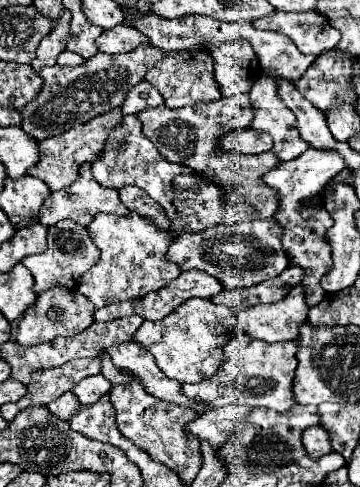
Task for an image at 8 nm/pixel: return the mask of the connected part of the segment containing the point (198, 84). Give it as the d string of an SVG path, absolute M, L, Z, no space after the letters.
M177 51L177 53L167 53L159 65L147 71L145 81L149 81L165 99L167 107L187 107L199 101L217 101L221 99L219 85L213 77L213 59L207 51Z

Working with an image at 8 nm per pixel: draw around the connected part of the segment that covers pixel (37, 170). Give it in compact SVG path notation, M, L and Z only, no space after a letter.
M117 107L117 109L113 109L113 111L105 113L105 115L99 115L99 117L91 119L91 121L87 121L85 125L77 125L77 127L73 127L73 129L57 135L57 137L49 137L49 139L39 141L41 159L27 173L33 175L33 177L39 177L41 181L45 181L51 191L59 191L59 189L71 185L79 175L79 167L83 163L93 163L97 159L97 155L103 149L103 143L109 137L109 131L113 131L121 123L121 117L123 117L121 109Z

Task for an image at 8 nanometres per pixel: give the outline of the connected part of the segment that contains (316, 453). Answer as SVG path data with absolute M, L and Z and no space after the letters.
M319 423L319 425L311 425L303 431L303 447L307 451L307 455L311 455L311 459L321 459L323 455L329 455L333 451L331 447L331 433Z

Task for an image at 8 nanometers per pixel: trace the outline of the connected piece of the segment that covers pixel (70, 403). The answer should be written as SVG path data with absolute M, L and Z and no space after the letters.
M67 391L67 393L63 393L61 397L57 397L55 401L51 401L47 407L51 409L51 413L53 413L55 417L69 421L71 415L77 411L79 401L77 401L77 397L75 397L71 391Z

